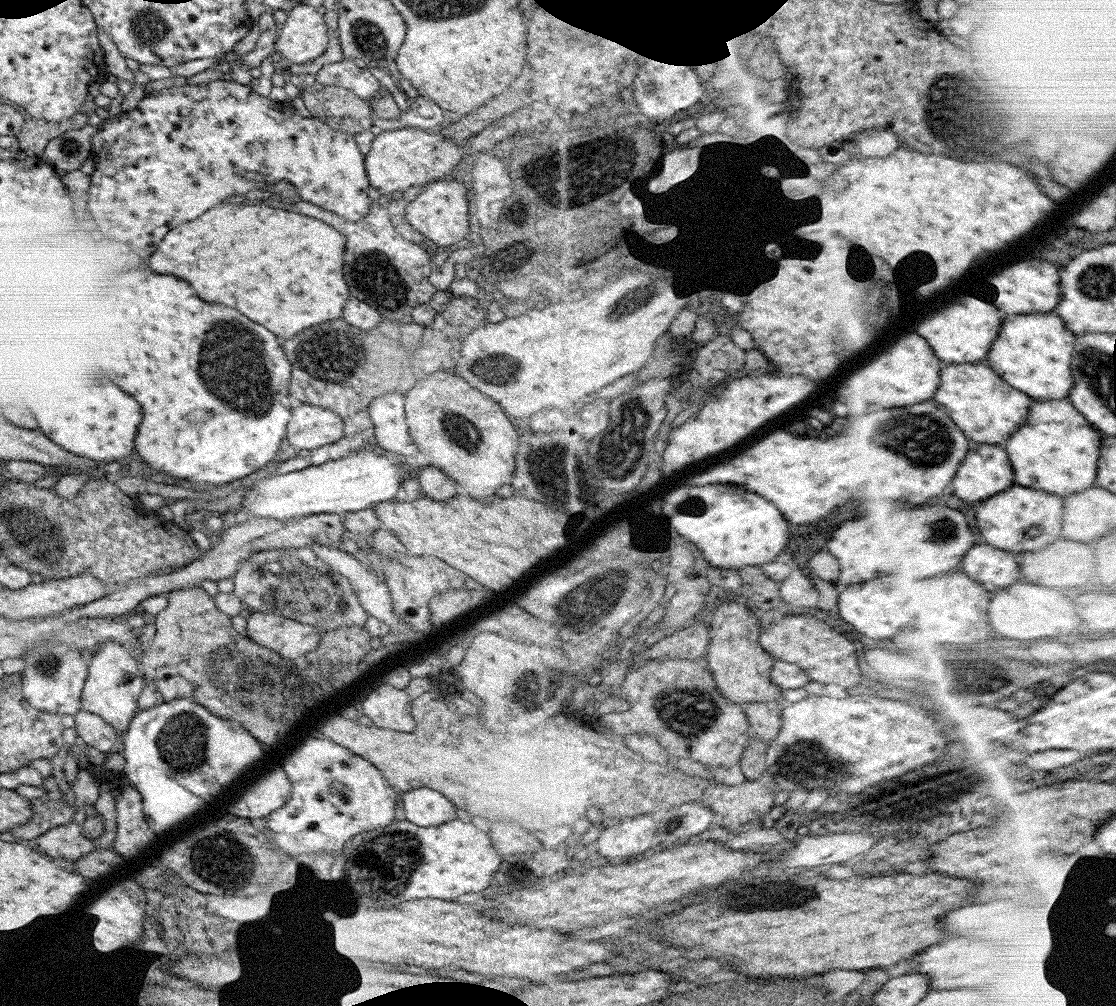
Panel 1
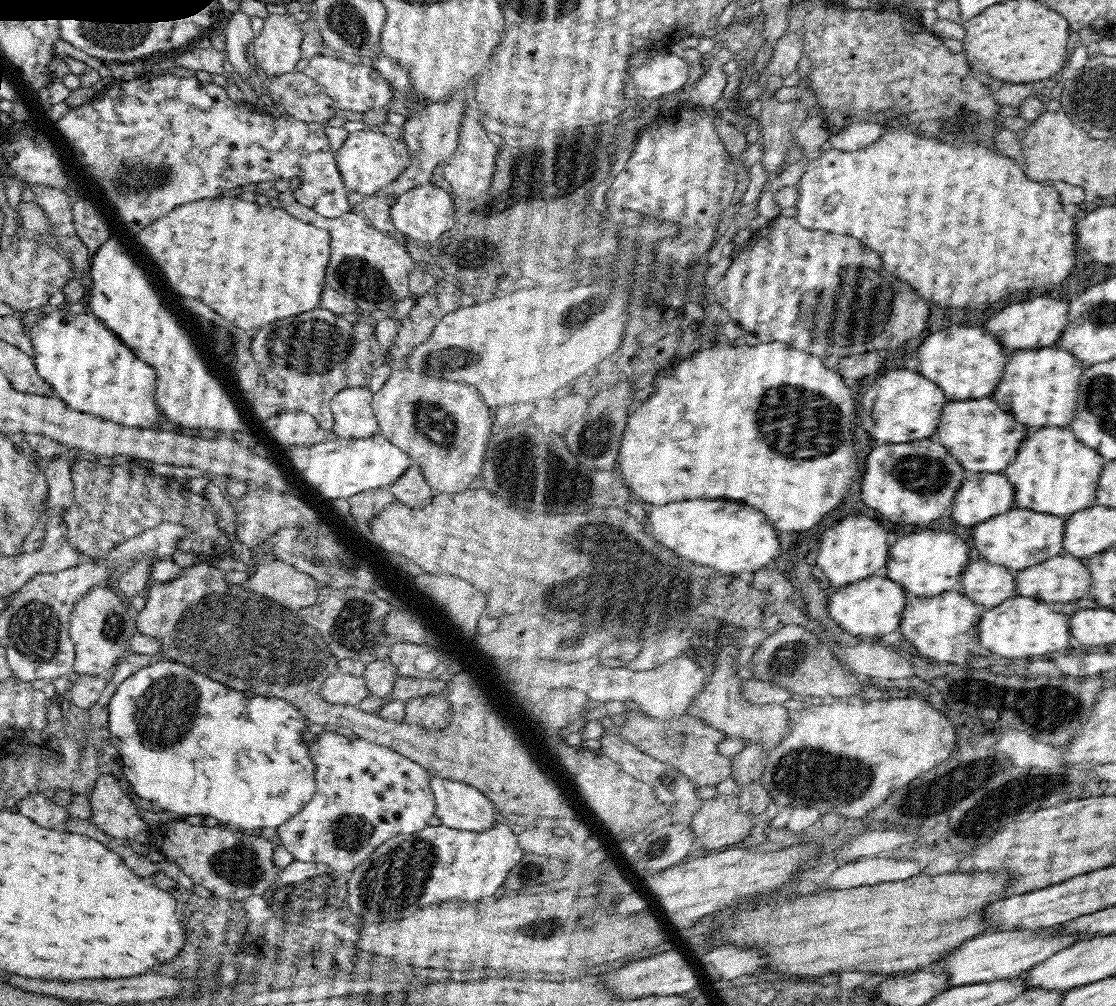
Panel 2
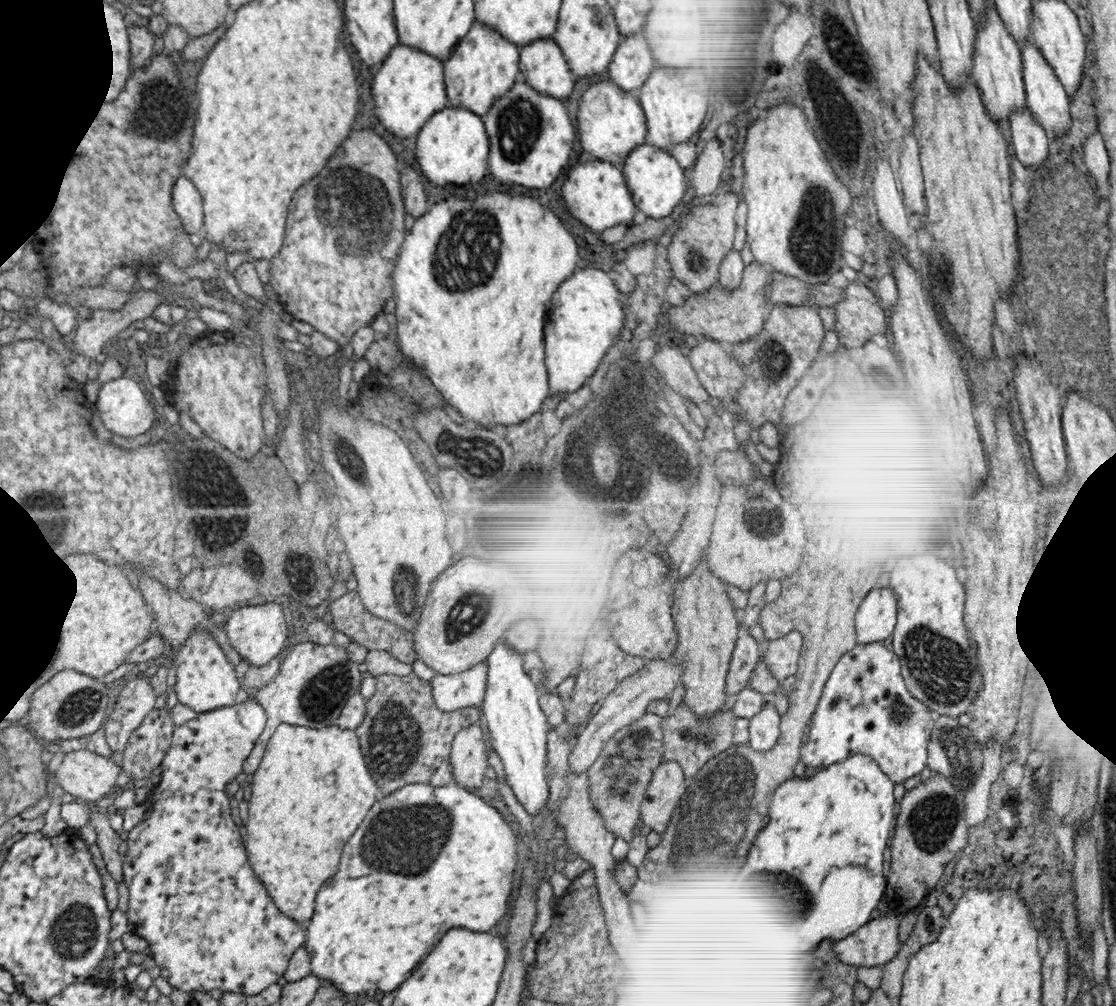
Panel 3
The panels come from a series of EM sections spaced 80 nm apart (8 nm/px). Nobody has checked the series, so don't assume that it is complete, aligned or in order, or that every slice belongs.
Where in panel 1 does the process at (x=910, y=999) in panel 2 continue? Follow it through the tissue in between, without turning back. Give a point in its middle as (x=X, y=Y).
(x=904, y=993)

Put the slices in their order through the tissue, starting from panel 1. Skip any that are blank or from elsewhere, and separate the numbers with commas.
1, 3, 2

